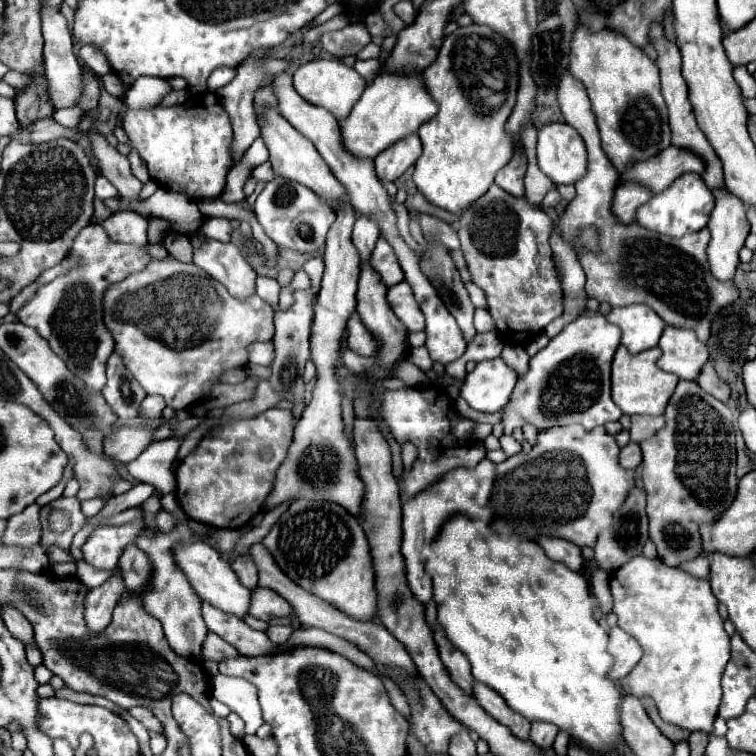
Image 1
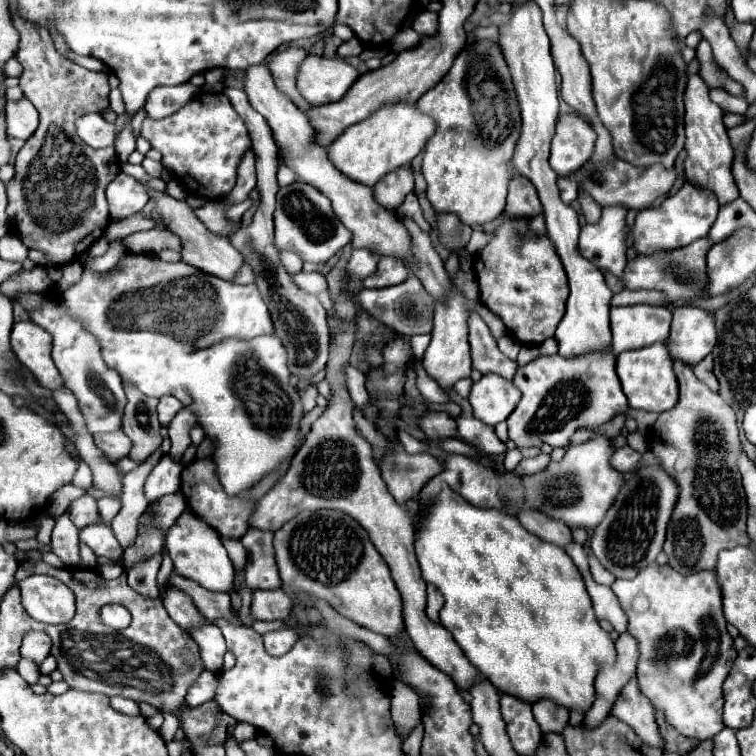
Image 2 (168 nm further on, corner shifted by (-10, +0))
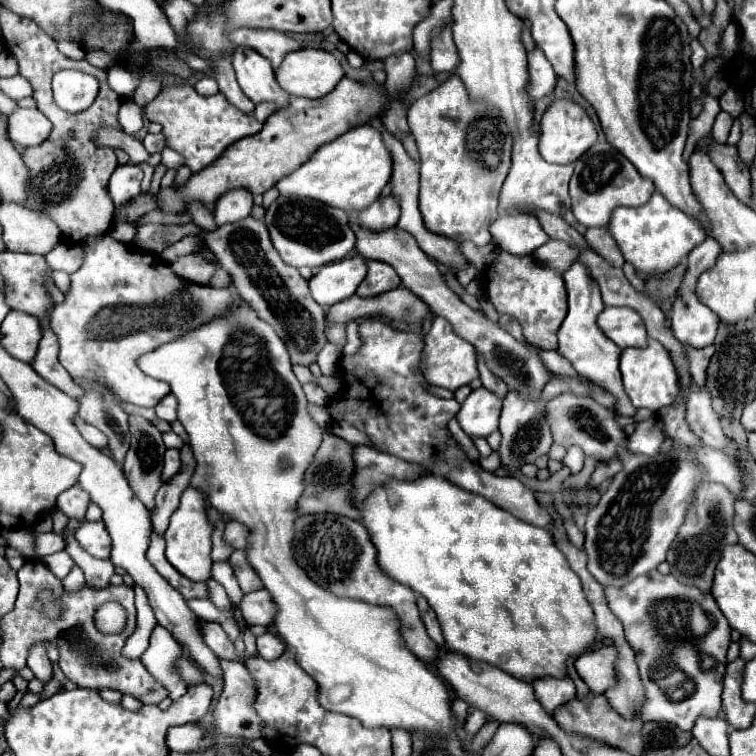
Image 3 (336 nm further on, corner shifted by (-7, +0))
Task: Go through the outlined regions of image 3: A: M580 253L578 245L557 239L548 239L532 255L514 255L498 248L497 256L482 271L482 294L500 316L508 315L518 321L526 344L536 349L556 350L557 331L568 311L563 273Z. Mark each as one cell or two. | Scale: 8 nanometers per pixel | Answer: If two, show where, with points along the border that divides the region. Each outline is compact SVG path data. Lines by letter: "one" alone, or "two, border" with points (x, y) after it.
A: two, border (531, 255), (547, 265), (562, 274)

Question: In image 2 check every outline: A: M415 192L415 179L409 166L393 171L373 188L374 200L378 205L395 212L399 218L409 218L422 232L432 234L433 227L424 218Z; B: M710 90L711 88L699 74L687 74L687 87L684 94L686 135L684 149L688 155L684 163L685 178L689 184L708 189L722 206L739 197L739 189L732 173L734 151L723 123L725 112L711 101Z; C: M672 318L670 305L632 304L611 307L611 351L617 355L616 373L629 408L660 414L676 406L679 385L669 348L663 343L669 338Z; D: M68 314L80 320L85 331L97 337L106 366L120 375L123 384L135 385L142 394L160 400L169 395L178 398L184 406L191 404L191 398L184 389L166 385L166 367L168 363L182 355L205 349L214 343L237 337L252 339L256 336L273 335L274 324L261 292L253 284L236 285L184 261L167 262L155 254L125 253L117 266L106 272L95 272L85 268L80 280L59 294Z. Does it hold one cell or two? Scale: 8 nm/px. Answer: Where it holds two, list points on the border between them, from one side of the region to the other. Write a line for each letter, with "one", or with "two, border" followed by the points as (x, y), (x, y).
A: two, border (414, 192), (411, 191), (403, 199), (396, 212)
B: one
C: two, border (662, 342), (656, 341), (640, 348), (623, 350), (617, 356)
D: one

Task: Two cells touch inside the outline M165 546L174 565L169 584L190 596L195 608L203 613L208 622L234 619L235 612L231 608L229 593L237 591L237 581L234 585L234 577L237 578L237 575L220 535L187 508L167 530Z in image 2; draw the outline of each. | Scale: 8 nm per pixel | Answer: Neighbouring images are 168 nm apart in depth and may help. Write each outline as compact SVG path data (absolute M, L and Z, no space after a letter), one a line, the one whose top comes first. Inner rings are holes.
M190 508L184 510L174 525L167 530L165 546L172 559L175 574L196 581L209 591L228 594L237 591L237 581L234 585L234 577L237 578L237 575L232 561L228 558L223 540Z
M175 573L169 579L169 584L190 596L195 608L203 613L208 622L215 622L219 619L234 619L235 612L231 608L231 598L228 593L209 591L201 587L196 581Z

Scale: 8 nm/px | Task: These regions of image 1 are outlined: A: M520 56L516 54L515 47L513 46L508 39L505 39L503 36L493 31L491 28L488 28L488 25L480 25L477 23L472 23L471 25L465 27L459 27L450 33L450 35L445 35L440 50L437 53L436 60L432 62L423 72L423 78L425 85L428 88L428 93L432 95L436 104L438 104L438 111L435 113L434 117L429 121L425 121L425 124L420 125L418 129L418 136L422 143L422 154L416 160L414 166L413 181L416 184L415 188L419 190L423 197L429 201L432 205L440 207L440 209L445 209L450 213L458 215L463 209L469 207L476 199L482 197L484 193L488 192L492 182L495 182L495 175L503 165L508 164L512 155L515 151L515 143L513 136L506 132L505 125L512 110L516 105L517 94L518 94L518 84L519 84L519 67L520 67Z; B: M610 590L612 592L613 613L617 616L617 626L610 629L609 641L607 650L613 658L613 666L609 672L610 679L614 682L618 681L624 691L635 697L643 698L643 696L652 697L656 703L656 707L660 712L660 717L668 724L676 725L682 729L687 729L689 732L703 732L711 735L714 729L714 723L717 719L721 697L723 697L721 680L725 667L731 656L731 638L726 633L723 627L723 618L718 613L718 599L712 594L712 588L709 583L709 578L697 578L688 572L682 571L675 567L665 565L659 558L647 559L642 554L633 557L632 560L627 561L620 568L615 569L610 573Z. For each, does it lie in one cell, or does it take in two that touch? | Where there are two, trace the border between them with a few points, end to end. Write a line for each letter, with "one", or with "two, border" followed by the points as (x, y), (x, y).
A: one
B: two, border (617, 626), (627, 632), (637, 642), (642, 651), (637, 663), (619, 682)

